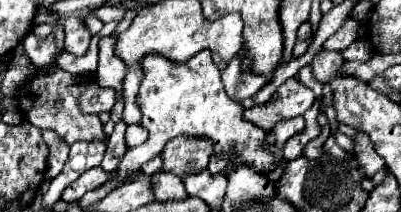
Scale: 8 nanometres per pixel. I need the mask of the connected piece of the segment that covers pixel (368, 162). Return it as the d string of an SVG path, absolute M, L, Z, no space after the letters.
M359 132L355 138L355 158L363 166L365 176L373 176L377 170L385 166L383 158L375 152L375 148L371 146L371 140L363 132Z

